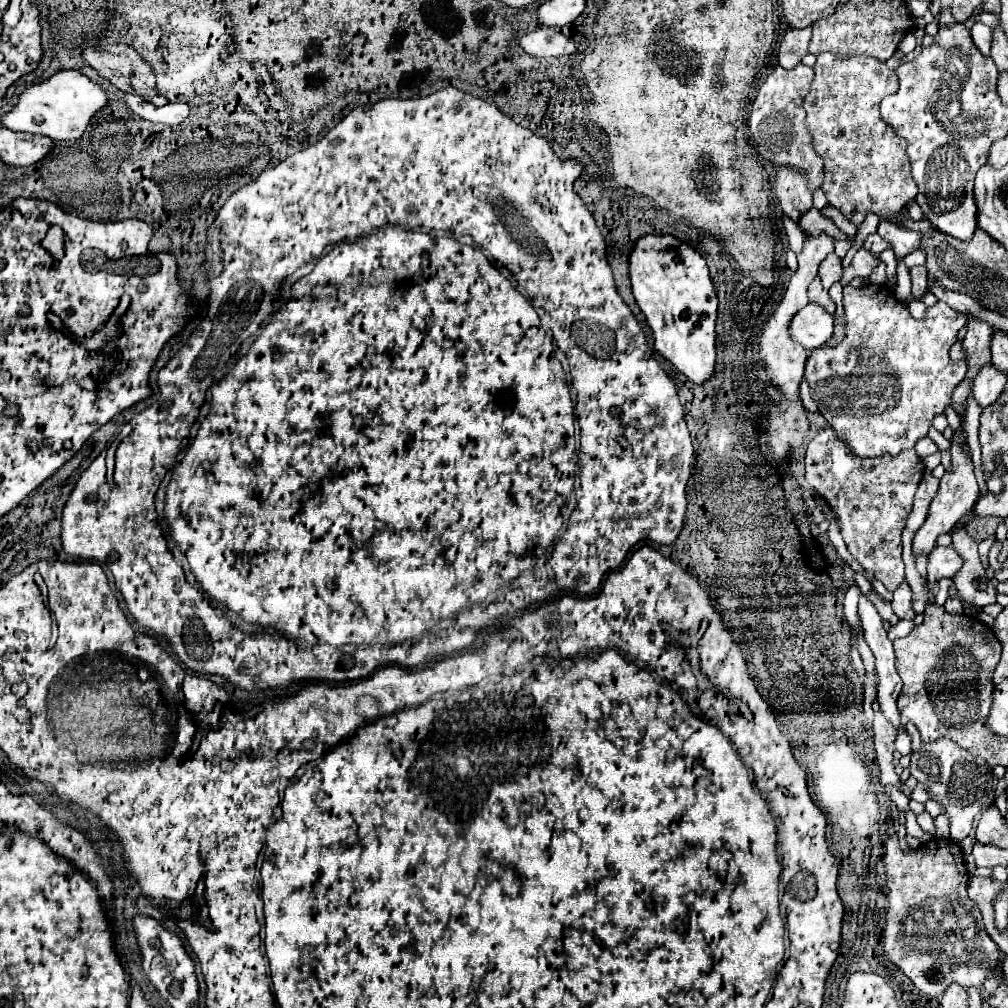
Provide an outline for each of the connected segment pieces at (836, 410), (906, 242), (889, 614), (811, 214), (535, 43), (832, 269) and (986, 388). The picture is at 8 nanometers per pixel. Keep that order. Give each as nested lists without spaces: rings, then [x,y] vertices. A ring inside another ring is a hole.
[[[867,284],[863,288],[845,286],[843,312],[845,338],[837,346],[815,348],[807,358],[805,380],[811,386],[811,398],[817,402],[819,412],[831,424],[837,438],[843,440],[855,456],[897,456],[899,452],[913,448],[915,442],[927,434],[931,418],[949,406],[953,388],[965,378],[965,362],[951,362],[949,348],[955,344],[957,332],[967,324],[967,316],[955,312],[945,302],[937,302],[927,308],[923,320],[913,320],[895,294],[887,286],[877,284]]]
[[[881,218],[877,232],[893,246],[897,260],[911,254],[911,252],[915,252],[919,248],[919,234],[911,232],[911,230],[903,230],[895,222],[887,222],[887,220]]]
[[[869,596],[871,598],[871,602],[875,604],[875,608],[879,610],[879,614],[887,620],[887,622],[890,622],[891,625],[897,624],[897,616],[895,616],[895,612],[891,610],[891,604],[889,602],[885,602],[885,600],[881,600],[881,598],[875,598],[875,596]]]
[[[811,208],[809,212],[805,212],[805,214],[799,218],[799,228],[801,228],[803,234],[807,234],[807,236],[817,236],[817,232],[829,232],[829,236],[833,236],[833,238],[837,238],[837,240],[847,238],[843,232],[837,230],[837,226],[835,226],[829,218],[821,216],[821,212],[819,212],[817,208]]]
[[[539,28],[539,30],[525,34],[523,38],[519,38],[519,46],[529,56],[537,56],[537,58],[569,56],[577,50],[577,44],[571,38],[559,34],[551,28]]]
[[[831,252],[831,254],[819,264],[817,276],[819,276],[823,288],[829,290],[829,288],[841,278],[841,258],[839,258],[835,252]]]
[[[987,364],[981,370],[981,374],[977,374],[977,382],[973,386],[973,396],[975,396],[977,404],[981,408],[991,406],[1003,392],[1005,382],[1007,382],[1007,376],[1001,376],[1001,372],[997,372],[997,368],[993,368],[993,364]]]

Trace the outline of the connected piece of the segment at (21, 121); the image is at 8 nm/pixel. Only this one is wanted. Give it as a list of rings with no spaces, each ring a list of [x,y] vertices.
[[[59,70],[47,80],[25,86],[17,104],[1,116],[1,126],[15,132],[43,134],[53,140],[75,140],[87,128],[91,116],[105,104],[107,96],[101,86],[77,70]]]

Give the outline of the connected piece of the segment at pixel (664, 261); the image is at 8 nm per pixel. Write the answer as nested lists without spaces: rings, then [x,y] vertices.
[[[641,236],[629,256],[633,296],[653,332],[653,350],[667,358],[695,384],[703,384],[715,368],[717,294],[705,260],[675,236]]]

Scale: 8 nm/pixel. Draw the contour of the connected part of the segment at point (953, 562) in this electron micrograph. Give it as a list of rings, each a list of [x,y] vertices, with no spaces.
[[[935,546],[933,552],[929,552],[929,556],[927,556],[927,584],[929,584],[929,588],[933,588],[933,584],[941,578],[953,578],[961,566],[963,566],[963,560],[953,548]]]

